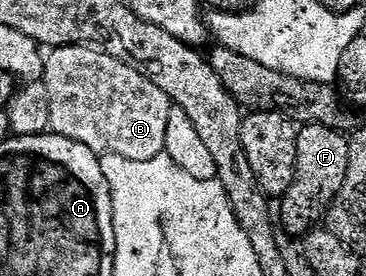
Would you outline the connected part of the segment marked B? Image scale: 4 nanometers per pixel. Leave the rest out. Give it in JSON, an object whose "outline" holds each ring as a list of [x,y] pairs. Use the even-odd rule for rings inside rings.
{"outline":[[[93,46],[55,47],[43,63],[51,133],[84,144],[93,154],[152,160],[166,148],[170,97],[136,68]]]}

